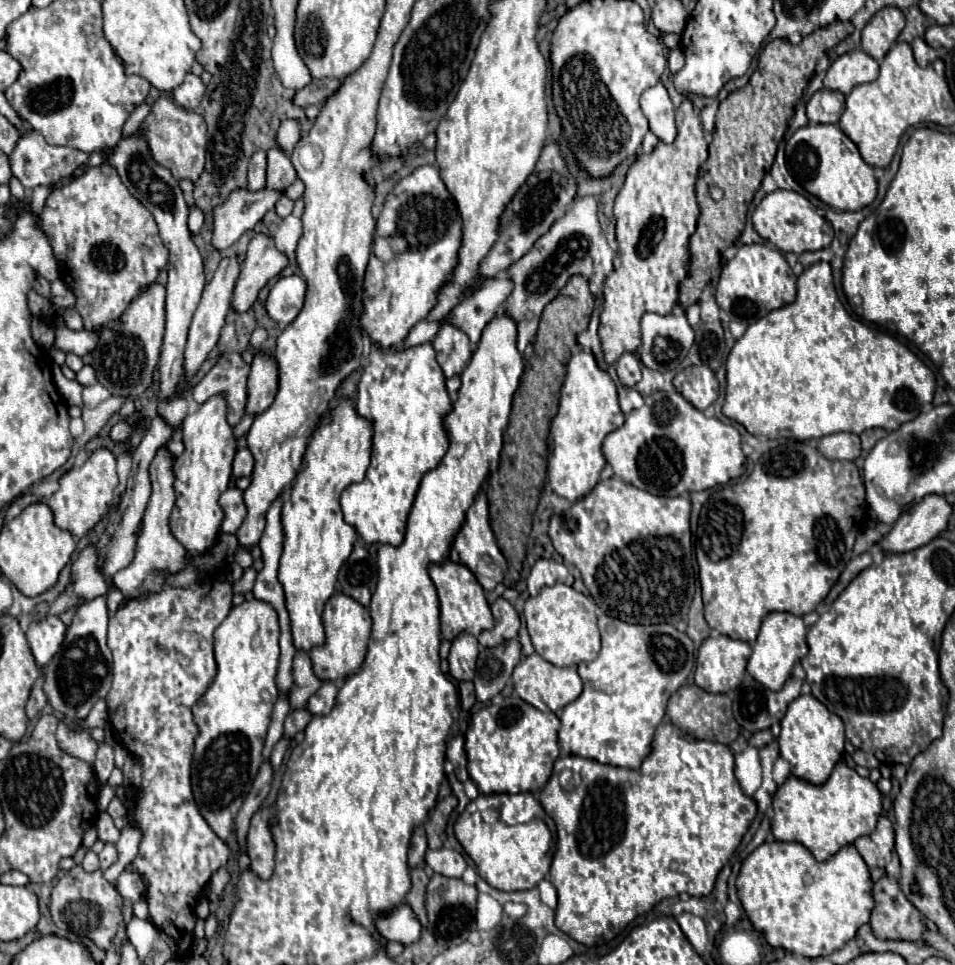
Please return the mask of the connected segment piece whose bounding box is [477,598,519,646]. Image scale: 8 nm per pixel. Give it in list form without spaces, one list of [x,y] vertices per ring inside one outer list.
[[[497,598],[491,604],[491,610],[493,610],[493,616],[495,616],[495,626],[491,630],[483,630],[483,634],[477,636],[479,644],[497,646],[503,640],[517,638],[517,632],[519,632],[517,610],[505,598]]]

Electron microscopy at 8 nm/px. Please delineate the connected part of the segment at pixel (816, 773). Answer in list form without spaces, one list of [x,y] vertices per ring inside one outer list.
[[[809,694],[799,696],[789,704],[781,720],[781,734],[777,740],[781,748],[781,758],[791,764],[791,772],[797,778],[807,780],[811,784],[823,784],[843,754],[845,732],[841,718],[829,712],[817,698]]]

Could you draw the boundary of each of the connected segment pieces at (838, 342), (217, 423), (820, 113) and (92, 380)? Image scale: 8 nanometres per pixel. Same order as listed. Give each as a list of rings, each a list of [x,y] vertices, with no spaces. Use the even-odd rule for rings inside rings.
[[[817,262],[797,278],[795,302],[771,310],[751,324],[731,348],[723,414],[743,424],[749,434],[769,439],[813,440],[835,432],[861,434],[869,428],[885,428],[891,432],[929,406],[933,392],[933,372],[899,340],[851,318],[837,298],[829,262]]]
[[[215,394],[211,396],[205,404],[201,404],[193,414],[189,414],[183,420],[183,444],[185,444],[185,452],[175,460],[175,494],[177,494],[177,502],[175,508],[171,512],[171,532],[173,536],[187,548],[189,554],[197,556],[203,554],[205,550],[209,550],[217,536],[219,536],[219,526],[223,522],[223,510],[219,506],[219,496],[223,494],[223,490],[227,490],[229,480],[231,480],[231,462],[235,456],[235,436],[231,426],[227,424],[227,402],[223,394]]]
[[[819,90],[807,102],[807,118],[811,124],[837,124],[841,118],[841,110],[845,108],[845,96],[841,92]],[[827,98],[833,98],[835,104],[827,106]]]
[[[83,366],[79,372],[77,372],[77,378],[75,378],[81,386],[91,386],[91,384],[97,384],[97,378],[95,378],[95,370],[93,366]]]

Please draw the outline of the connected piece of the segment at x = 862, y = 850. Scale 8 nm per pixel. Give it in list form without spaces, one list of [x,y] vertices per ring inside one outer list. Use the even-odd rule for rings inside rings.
[[[881,816],[877,822],[875,832],[861,836],[855,840],[855,846],[869,868],[879,866],[885,868],[891,860],[891,848],[893,848],[893,824]]]

